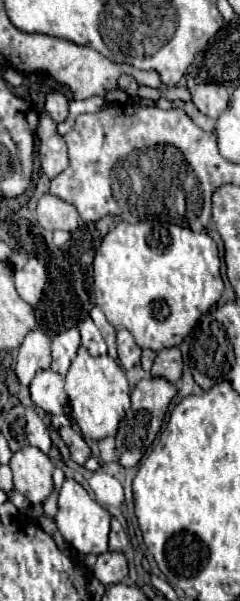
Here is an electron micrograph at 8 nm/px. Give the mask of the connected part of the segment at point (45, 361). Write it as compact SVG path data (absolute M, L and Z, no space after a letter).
M30 330L18 350L16 376L22 386L30 386L36 372L50 368L50 338L42 330Z

